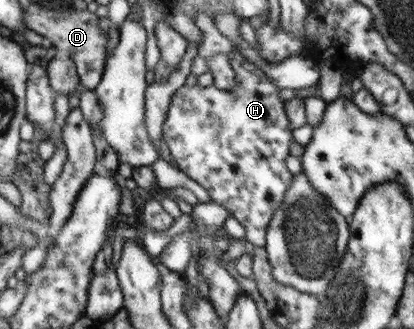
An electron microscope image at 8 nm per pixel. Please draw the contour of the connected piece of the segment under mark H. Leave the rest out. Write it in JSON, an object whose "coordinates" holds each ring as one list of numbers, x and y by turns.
{"coordinates":[[234,50,228,54,230,59,230,67,236,71,236,87,230,90,220,90,216,86,200,87,194,86,188,88,182,86,172,96,171,104,166,116,166,120,162,125,163,140,166,144,166,148,170,150,172,157,174,158,176,167,182,170,184,174,187,174,192,180,195,180,208,191,212,202,220,204,222,208,226,208,228,212,246,229,246,236,252,244,255,246,265,246,266,244,266,231,267,226,272,220,274,212,280,208,285,197,287,188,291,185,293,174,288,170,285,158,290,156,290,142,294,140,294,132,289,126,290,121,286,117,286,102,280,98,281,90,272,85,272,79,265,74,265,72,256,66,255,63,248,61,244,55]]}

